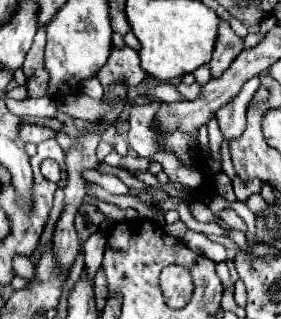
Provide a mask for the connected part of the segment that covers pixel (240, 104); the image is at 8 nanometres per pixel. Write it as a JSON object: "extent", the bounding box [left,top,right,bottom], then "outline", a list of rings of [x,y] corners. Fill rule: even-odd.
{"extent":[217,77,259,141],"outline":[[[259,77],[249,79],[245,83],[245,87],[241,87],[239,95],[235,95],[225,107],[221,107],[221,111],[217,111],[217,121],[219,121],[219,127],[227,141],[239,137],[241,131],[245,129],[245,111],[247,111],[251,97],[257,91],[257,87],[259,87]]]}

